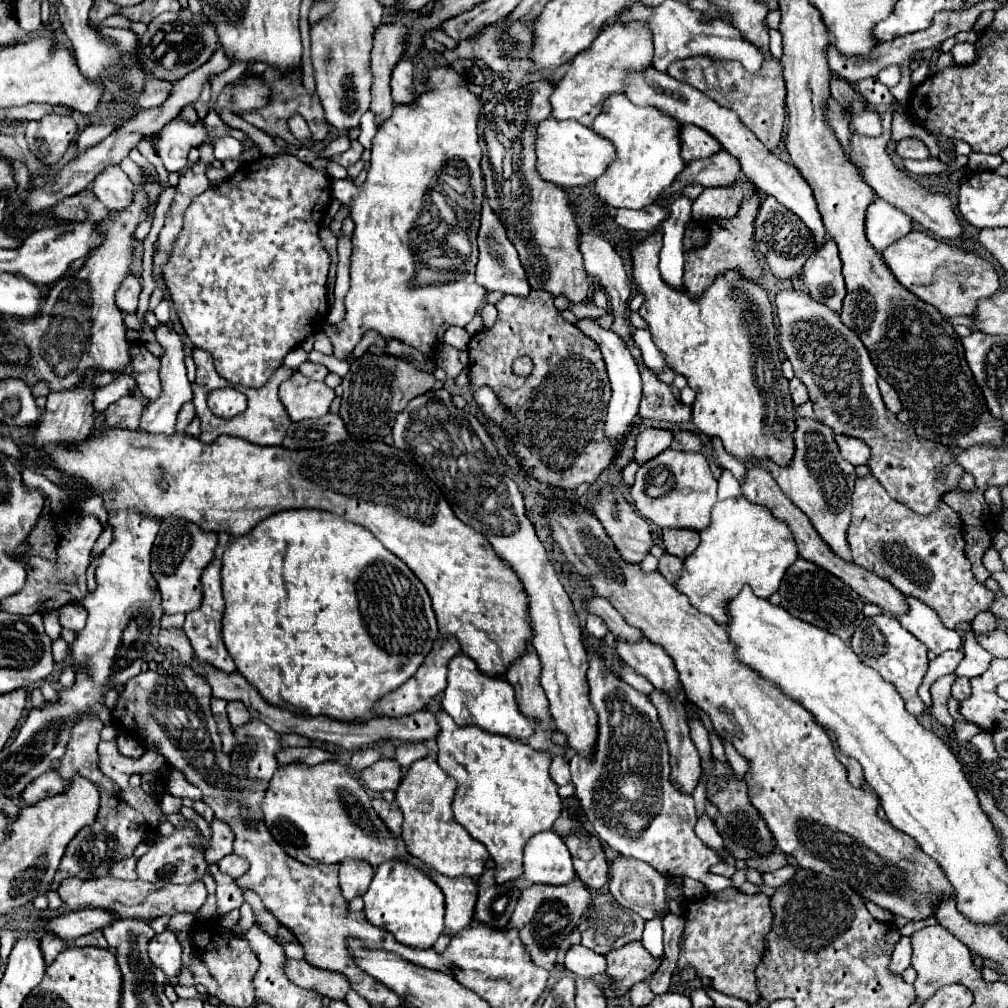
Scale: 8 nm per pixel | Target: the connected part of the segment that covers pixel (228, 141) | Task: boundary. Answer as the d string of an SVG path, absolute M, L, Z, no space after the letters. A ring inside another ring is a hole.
M232 137L216 139L216 143L214 143L214 153L216 153L216 159L220 159L220 161L224 161L224 159L242 161L242 151L244 151L242 143Z

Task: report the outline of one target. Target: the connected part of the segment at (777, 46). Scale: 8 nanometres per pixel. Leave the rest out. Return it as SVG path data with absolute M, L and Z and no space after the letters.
M768 28L770 36L769 49L773 57L780 59L782 56L782 35L779 30Z

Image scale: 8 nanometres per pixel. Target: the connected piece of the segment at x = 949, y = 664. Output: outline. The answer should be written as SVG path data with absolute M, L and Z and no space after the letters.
M956 649L956 651L946 651L946 653L942 653L942 655L938 655L936 659L930 661L928 673L926 673L926 677L924 677L924 681L922 681L920 689L918 689L918 695L920 695L920 699L928 705L928 709L930 709L930 705L932 705L932 699L930 699L930 687L932 687L932 683L934 683L936 679L940 679L942 675L954 673L954 669L956 669L958 663L962 661L962 657L964 657L964 653L962 653L960 649Z

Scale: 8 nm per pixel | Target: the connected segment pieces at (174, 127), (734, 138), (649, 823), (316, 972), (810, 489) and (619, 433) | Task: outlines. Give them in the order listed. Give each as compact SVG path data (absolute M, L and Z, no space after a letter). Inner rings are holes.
M172 119L166 127L158 131L154 149L158 151L158 155L162 155L164 167L168 171L180 171L187 165L190 147L198 147L204 141L206 141L206 129L202 125L192 127Z
M652 69L650 73L646 73L646 77L630 77L630 85L626 85L624 91L630 101L634 101L634 105L654 105L654 107L662 107L664 113L670 113L672 117L678 117L682 123L692 123L702 127L704 131L712 133L720 145L734 153L734 157L740 159L742 171L744 175L754 181L754 185L766 193L776 197L782 205L786 205L792 213L796 213L806 227L814 233L816 243L824 243L824 225L820 219L820 213L814 205L814 197L812 197L812 189L806 185L806 181L802 179L802 175L798 171L792 169L792 165L780 161L772 151L768 151L756 137L754 133L740 123L738 115L726 107L720 107L716 101L712 101L710 97L702 95L698 89L690 87L688 83L680 83L674 77L670 77L668 73L660 73L656 69Z
M586 645L588 649L588 659L590 659L590 667L588 667L588 685L590 685L590 703L598 715L598 739L596 739L596 745L594 745L594 753L590 757L580 757L580 755L574 755L570 759L570 769L572 769L572 783L576 787L576 797L580 799L580 805L582 805L582 813L586 815L586 819L590 821L594 833L602 839L602 841L618 841L618 853L624 855L624 857L634 857L634 859L640 859L640 861L646 861L650 865L654 865L654 869L658 869L660 873L666 873L666 875L674 875L674 877L692 877L692 879L698 879L698 881L706 881L708 875L710 875L710 867L712 865L718 865L721 862L718 853L714 849L710 849L708 845L702 843L702 839L694 833L694 825L696 825L696 803L694 803L694 797L688 795L688 793L682 793L680 789L676 789L670 781L670 751L668 751L668 743L666 743L666 733L664 733L664 727L660 723L660 717L658 717L658 711L656 707L652 705L652 701L638 693L634 687L630 687L628 683L624 683L622 679L616 679L606 667L604 663L594 655L590 653L590 647Z
M288 959L286 975L298 987L318 991L320 995L326 995L326 997L338 999L338 1001L346 1001L346 993L352 991L350 981L346 981L346 977L342 973L330 973L326 969L318 969L304 959L302 961Z
M796 417L796 431L794 431L794 457L790 465L780 467L768 457L764 459L764 467L772 473L776 483L782 487L782 491L790 497L790 501L804 511L814 529L822 535L822 539L834 549L836 555L850 561L850 547L846 541L846 531L850 525L850 497L854 491L854 467L842 459L840 449L834 441L832 429L828 429L824 423L814 421L810 417Z
M584 317L584 319L578 319L576 321L576 327L588 335L590 339L596 341L596 345L600 347L602 355L604 355L604 361L606 361L606 369L608 369L608 377L610 377L610 383L612 383L612 399L610 399L610 405L608 405L608 415L606 415L606 435L612 437L612 441L616 443L616 465L618 467L626 467L632 459L632 451L630 449L624 449L624 435L630 433L630 425L634 421L634 415L638 413L638 403L640 403L640 397L642 397L642 381L640 381L640 373L638 373L638 367L636 367L636 361L630 353L630 349L626 347L626 343L620 339L620 335L612 329L606 329L598 323L598 319L594 317Z

